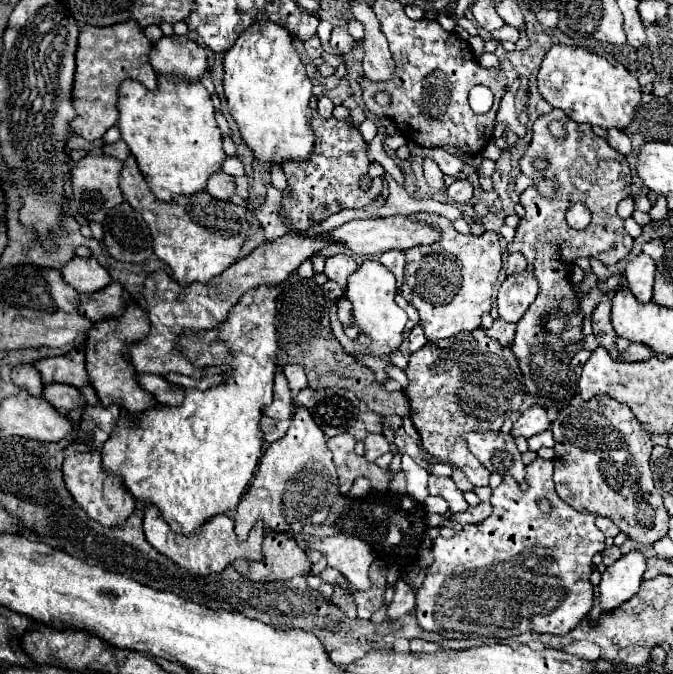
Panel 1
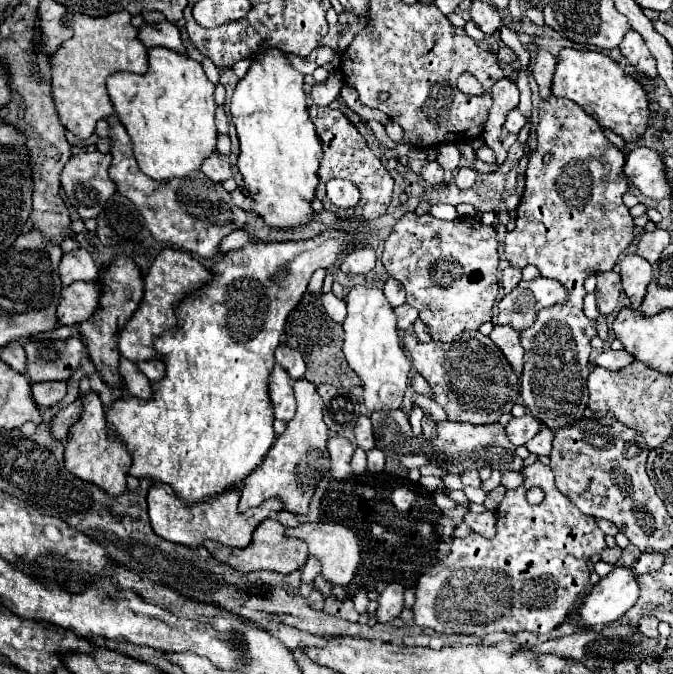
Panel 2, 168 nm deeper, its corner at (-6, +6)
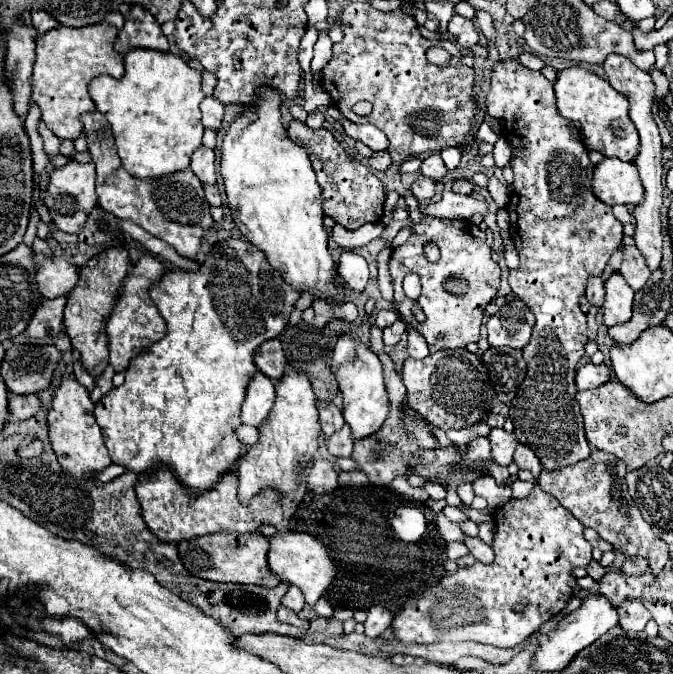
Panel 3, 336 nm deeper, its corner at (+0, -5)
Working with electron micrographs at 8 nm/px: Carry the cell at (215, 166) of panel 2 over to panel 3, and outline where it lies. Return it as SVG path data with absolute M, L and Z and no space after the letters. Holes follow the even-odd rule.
M198 147L192 155L192 163L190 169L194 171L194 175L202 181L202 183L216 183L216 165L214 165L214 149L208 147Z

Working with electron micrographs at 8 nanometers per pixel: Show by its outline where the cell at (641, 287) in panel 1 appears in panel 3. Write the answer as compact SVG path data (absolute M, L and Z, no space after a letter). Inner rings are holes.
M614 273L604 283L606 295L602 305L602 321L606 327L614 327L620 323L626 323L632 317L632 299L634 291L628 287L628 283L622 279L620 273Z

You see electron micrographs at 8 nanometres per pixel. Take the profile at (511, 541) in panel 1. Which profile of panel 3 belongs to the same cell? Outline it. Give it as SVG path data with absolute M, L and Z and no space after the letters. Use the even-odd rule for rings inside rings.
M538 485L532 489L532 493L530 493L528 497L524 497L524 499L510 499L506 505L502 505L502 507L496 511L494 519L496 519L496 537L494 537L494 553L496 553L496 559L494 559L494 563L492 563L492 565L484 565L484 563L478 563L478 561L476 561L472 567L458 569L454 575L444 577L436 587L432 587L432 589L426 591L424 595L414 597L414 599L408 599L406 605L404 605L404 609L402 609L402 611L394 617L394 621L392 621L392 631L394 631L394 635L396 635L398 641L402 641L402 643L476 641L476 643L494 645L494 647L516 647L518 643L522 643L524 639L528 639L530 635L534 635L534 633L540 629L540 625L542 625L544 621L552 619L554 615L558 615L558 613L568 605L568 601L570 601L570 597L572 597L572 589L574 589L574 585L576 585L576 577L572 577L572 569L576 569L576 567L588 567L588 563L592 561L592 545L584 539L584 535L582 535L584 527L578 523L578 519L576 519L570 511L566 511L564 507L560 507L560 503L558 503L552 495L544 493Z

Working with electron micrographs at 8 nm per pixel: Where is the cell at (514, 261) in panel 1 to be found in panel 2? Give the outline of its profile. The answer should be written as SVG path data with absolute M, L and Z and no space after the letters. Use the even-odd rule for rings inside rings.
M508 266L502 270L502 286L506 292L510 292L510 288L514 288L514 284L518 284L522 278L522 270L520 268L514 268L514 266Z

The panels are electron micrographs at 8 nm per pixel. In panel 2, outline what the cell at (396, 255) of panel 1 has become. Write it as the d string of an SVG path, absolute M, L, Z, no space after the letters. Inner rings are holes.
M388 276L384 282L384 294L392 306L400 306L406 302L406 296L402 292L402 284L398 284L398 280L392 280L392 276Z

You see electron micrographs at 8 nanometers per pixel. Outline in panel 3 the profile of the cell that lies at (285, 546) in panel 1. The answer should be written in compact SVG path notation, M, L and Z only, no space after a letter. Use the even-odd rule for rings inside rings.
M214 533L214 535L192 537L190 541L178 543L178 555L188 573L214 583L250 583L262 587L276 587L280 579L270 573L266 553L268 553L268 539L260 533L248 533L248 535Z

